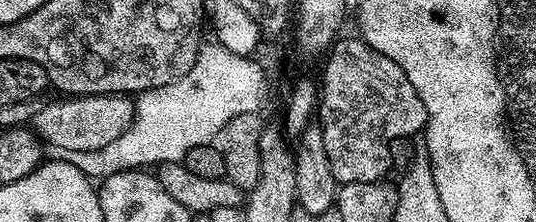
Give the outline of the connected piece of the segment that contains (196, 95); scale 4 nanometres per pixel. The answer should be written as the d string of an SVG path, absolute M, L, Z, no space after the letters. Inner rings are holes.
M217 40L207 41L198 51L196 64L183 78L137 95L133 124L116 136L112 144L104 144L104 148L92 152L68 152L51 146L49 157L56 162L72 163L91 180L101 180L125 170L157 168L163 162L182 162L192 148L213 143L220 128L228 124L228 110L224 112L222 108L224 84L230 84L230 78L244 76L246 57L228 52Z

